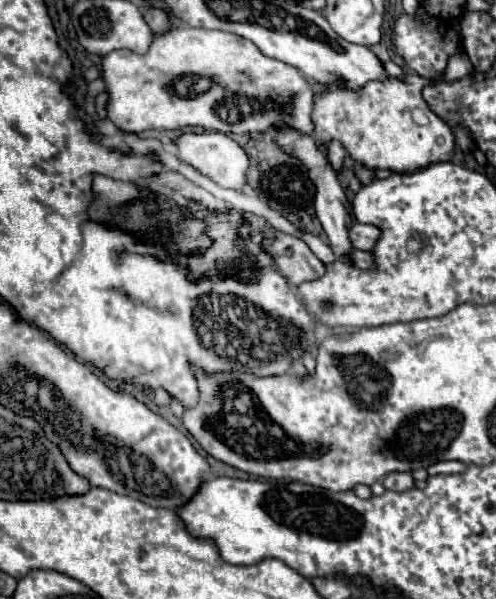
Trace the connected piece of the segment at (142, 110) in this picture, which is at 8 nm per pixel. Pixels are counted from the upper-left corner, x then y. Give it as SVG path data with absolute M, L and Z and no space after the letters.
M174 27L166 33L154 35L154 41L144 55L128 49L116 49L102 55L102 79L108 91L108 119L128 133L142 133L148 129L166 131L182 127L204 127L220 133L268 133L272 125L288 121L304 133L312 133L312 85L290 65L264 57L252 41L244 41L232 33L208 31L194 27Z

